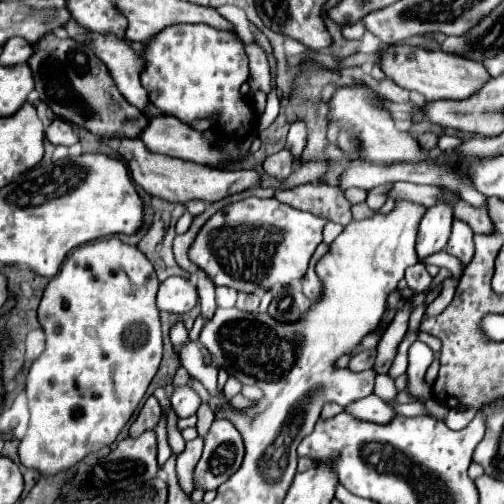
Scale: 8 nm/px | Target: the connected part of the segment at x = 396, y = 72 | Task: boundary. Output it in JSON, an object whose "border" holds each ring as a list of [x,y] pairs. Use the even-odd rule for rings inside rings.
{"border":[[[388,46],[382,54],[380,60],[382,72],[394,80],[398,86],[406,90],[414,90],[422,94],[428,102],[432,100],[464,100],[470,94],[478,92],[482,84],[490,78],[486,68],[480,62],[448,54],[442,50],[426,50],[426,48],[416,48],[416,46]]]}

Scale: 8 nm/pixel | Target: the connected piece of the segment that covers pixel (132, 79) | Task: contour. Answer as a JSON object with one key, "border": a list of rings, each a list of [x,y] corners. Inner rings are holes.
{"border":[[[90,34],[88,38],[96,46],[96,56],[108,66],[120,94],[144,112],[148,108],[148,92],[140,84],[140,72],[146,64],[144,54],[132,50],[124,40],[112,34]]]}

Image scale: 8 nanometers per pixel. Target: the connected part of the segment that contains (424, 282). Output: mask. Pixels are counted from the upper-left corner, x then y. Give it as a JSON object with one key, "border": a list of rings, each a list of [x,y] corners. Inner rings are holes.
{"border":[[[416,264],[416,266],[410,266],[406,270],[406,282],[408,282],[408,288],[412,290],[412,298],[422,294],[422,292],[428,292],[430,284],[432,284],[432,276],[428,274],[426,266],[424,264]]]}

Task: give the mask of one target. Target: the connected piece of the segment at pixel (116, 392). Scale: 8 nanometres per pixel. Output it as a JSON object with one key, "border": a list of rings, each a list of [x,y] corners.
{"border":[[[114,236],[78,246],[66,258],[66,262],[62,264],[62,270],[50,280],[50,284],[46,286],[44,296],[40,300],[40,306],[38,306],[38,322],[40,322],[40,326],[44,330],[44,336],[46,336],[46,348],[32,362],[30,372],[26,376],[26,384],[24,384],[24,392],[26,392],[26,398],[28,398],[28,410],[30,410],[30,424],[28,424],[28,430],[18,444],[18,456],[20,456],[20,462],[26,468],[34,468],[42,476],[54,476],[54,474],[64,472],[70,466],[78,464],[84,456],[92,454],[96,448],[110,446],[118,438],[122,428],[128,424],[128,420],[136,412],[140,400],[144,398],[144,394],[146,394],[146,390],[148,390],[148,386],[150,386],[150,382],[152,382],[152,378],[154,378],[154,374],[160,366],[160,360],[162,360],[162,330],[160,330],[160,318],[158,318],[158,306],[156,306],[158,284],[160,282],[156,278],[156,272],[154,272],[150,260],[138,248],[124,244]]]}

